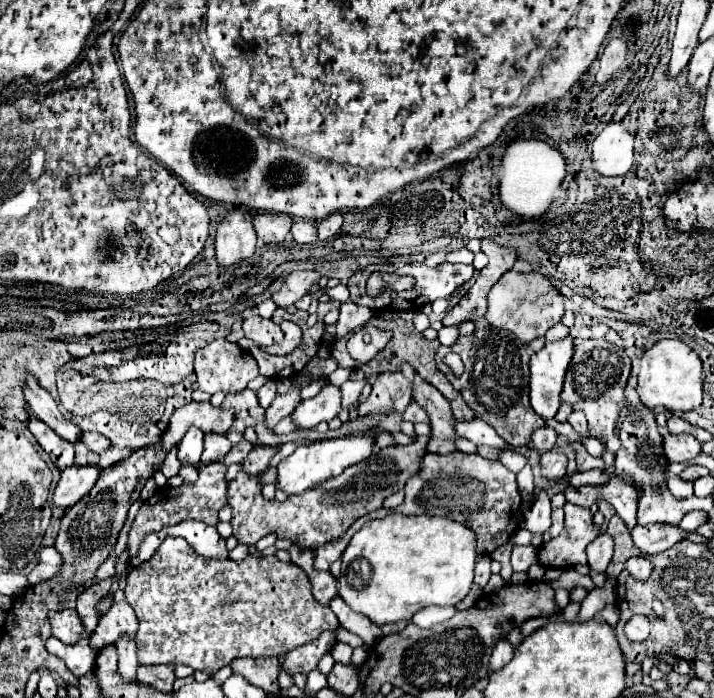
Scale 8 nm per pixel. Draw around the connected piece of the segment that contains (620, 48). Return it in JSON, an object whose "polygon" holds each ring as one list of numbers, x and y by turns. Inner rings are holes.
{"polygon":[[613,38,613,40,605,46,605,50,603,50,601,58,599,58,601,68,599,68,597,78,595,78,597,84,607,84,607,82,613,78,613,74,619,70,619,66,621,66,623,60,625,60,625,54,623,54,623,52,627,54,627,44,625,44,623,38]]}

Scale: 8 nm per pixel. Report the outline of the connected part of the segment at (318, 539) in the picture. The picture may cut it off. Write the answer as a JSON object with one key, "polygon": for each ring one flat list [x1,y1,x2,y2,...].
{"polygon":[[417,436,415,442,407,446,387,446,377,454,371,454,367,462,359,462,347,468,343,474,339,474,339,478,331,478,311,490,305,490,303,494,289,496,283,504,267,502,261,496,257,476,239,472,229,482,227,490,227,502,233,508,233,536,245,546,255,546,263,536,277,534,281,540,291,540,301,548,315,550,343,536,357,518,379,510,389,494,403,490,405,482,419,472,419,464,427,454,427,442,427,436]]}

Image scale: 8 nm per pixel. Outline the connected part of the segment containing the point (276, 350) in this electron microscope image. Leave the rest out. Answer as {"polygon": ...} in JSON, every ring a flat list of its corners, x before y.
{"polygon":[[281,322,281,330,283,330,285,338,277,346,265,348,269,354,283,356,283,354,289,354,295,346,299,346,299,342,301,342,301,328,295,322]]}

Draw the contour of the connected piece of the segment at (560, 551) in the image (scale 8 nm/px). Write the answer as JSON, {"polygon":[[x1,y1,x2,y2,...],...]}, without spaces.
{"polygon":[[567,502,563,510,563,532,539,548,539,564,545,568,573,568,587,562,585,548,599,534,599,528,593,526,593,514,587,508]]}

